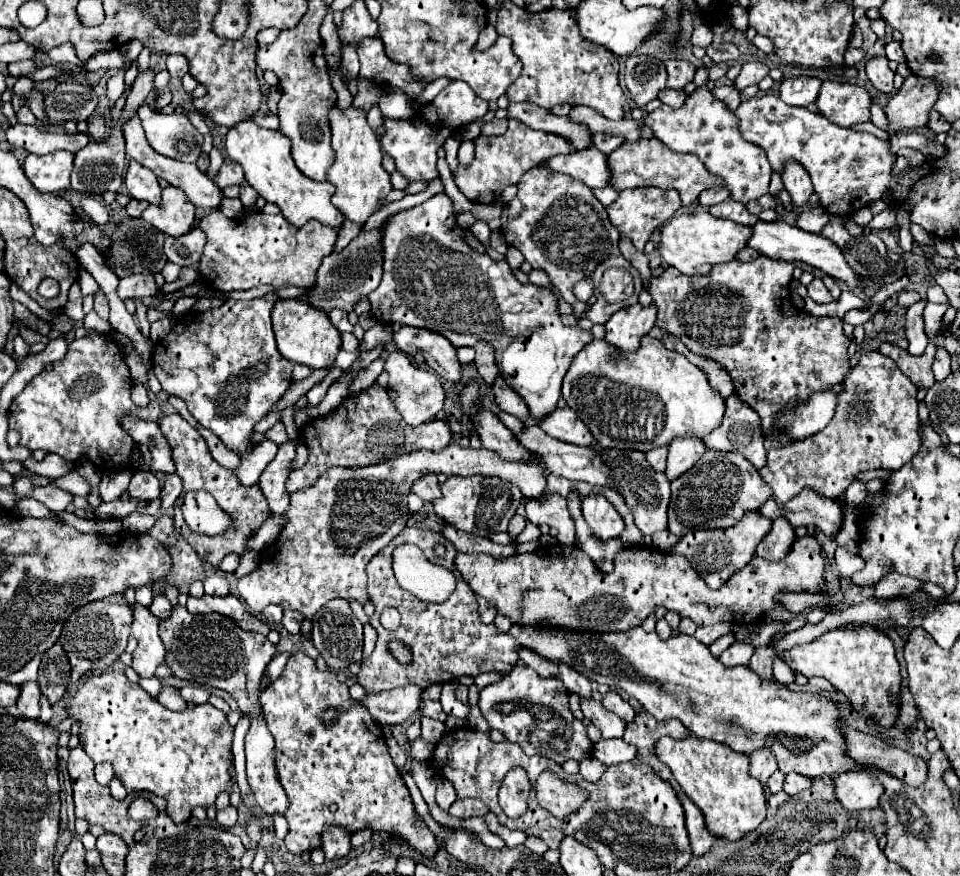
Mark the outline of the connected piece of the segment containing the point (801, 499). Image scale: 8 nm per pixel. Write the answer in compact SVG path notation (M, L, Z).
M803 489L797 497L783 505L769 499L765 505L761 505L759 513L769 519L785 517L793 527L813 525L821 529L825 535L837 535L837 531L841 531L843 525L841 505L833 499L821 497L813 489Z

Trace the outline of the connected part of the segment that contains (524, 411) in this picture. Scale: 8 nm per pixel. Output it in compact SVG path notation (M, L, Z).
M497 377L495 383L493 383L493 393L495 393L495 401L497 405L501 407L501 411L505 413L511 413L513 417L525 421L529 417L529 409L525 405L525 401L501 379Z

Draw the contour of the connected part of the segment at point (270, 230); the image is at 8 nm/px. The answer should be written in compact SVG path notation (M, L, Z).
M209 211L199 227L207 235L207 245L199 261L199 273L205 287L219 291L245 291L257 285L311 287L321 259L333 253L337 231L313 221L301 229L291 227L281 215L255 211L239 219L227 219L221 211Z

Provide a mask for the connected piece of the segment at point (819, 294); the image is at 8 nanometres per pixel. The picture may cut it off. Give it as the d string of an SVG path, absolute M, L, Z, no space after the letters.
M813 279L813 281L807 285L807 295L809 295L815 303L831 303L831 301L833 301L829 289L823 285L821 279Z

